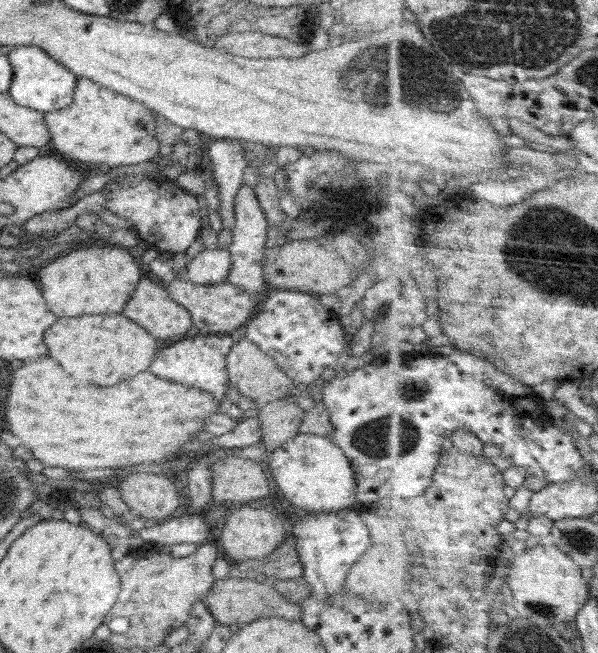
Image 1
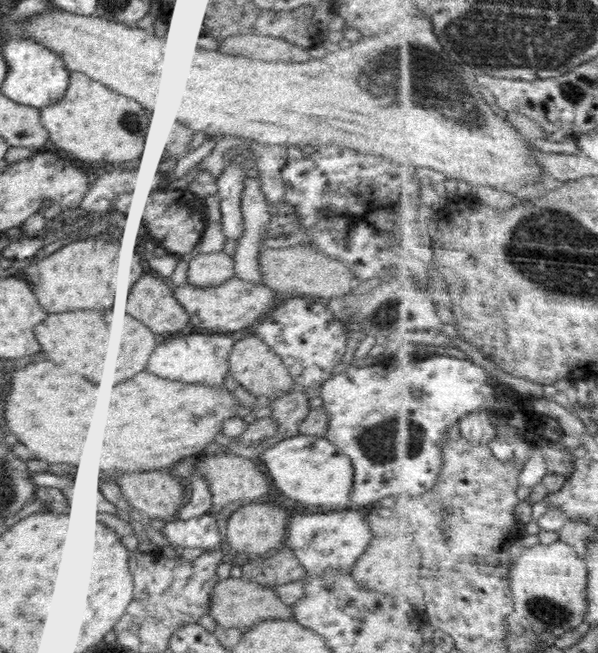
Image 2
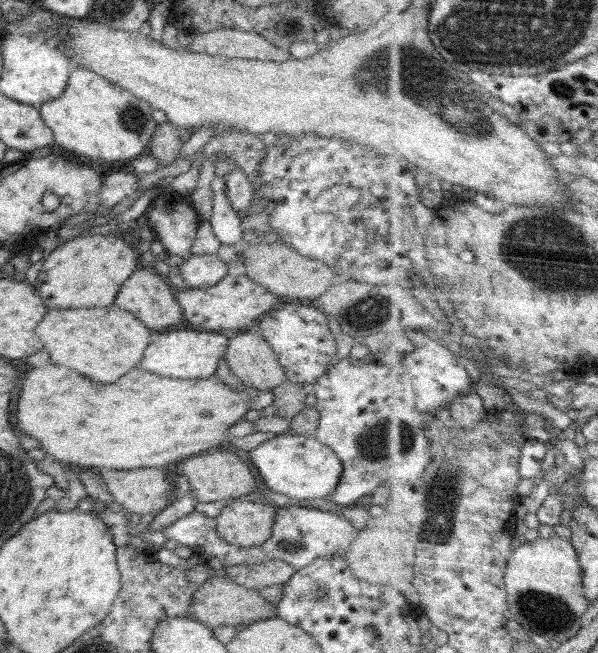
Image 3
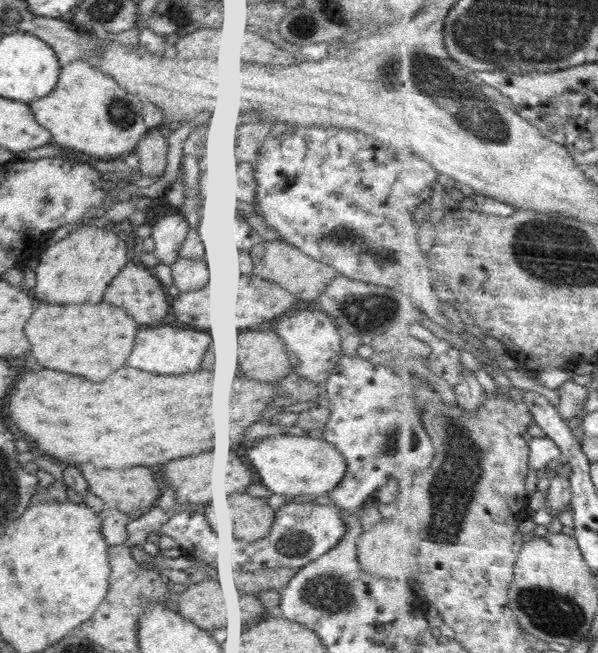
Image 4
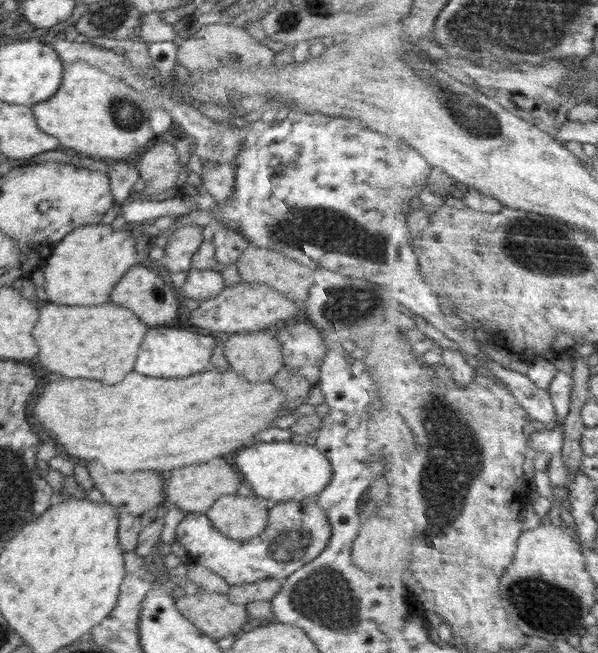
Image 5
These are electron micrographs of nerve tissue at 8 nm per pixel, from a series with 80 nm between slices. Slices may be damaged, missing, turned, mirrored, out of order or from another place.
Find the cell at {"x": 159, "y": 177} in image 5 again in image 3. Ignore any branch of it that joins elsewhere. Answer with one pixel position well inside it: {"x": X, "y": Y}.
{"x": 166, "y": 146}

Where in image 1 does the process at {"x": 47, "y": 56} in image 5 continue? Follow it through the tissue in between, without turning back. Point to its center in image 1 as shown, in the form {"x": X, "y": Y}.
{"x": 40, "y": 83}

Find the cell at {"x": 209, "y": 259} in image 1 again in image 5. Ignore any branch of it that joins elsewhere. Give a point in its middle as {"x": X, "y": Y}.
{"x": 201, "y": 286}

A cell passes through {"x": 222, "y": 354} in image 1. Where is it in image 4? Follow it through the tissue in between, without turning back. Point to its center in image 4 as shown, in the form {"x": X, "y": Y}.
{"x": 162, "y": 350}

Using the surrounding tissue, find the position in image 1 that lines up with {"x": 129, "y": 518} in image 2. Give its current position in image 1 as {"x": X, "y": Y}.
{"x": 119, "y": 516}

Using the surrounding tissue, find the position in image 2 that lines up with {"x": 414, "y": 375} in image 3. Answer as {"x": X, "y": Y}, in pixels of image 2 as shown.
{"x": 422, "y": 377}

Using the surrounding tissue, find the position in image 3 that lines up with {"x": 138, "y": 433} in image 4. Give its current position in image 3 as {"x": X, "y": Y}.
{"x": 148, "y": 433}

